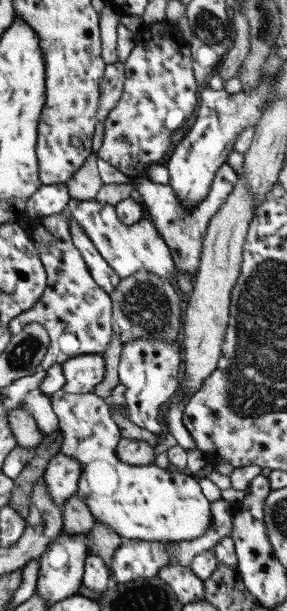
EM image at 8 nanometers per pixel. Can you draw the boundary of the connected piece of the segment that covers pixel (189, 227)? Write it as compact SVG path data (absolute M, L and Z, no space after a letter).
M225 162L215 173L215 178L211 183L206 199L201 201L196 208L186 210L179 202L178 196L170 187L170 184L158 184L144 177L132 179L131 184L140 193L141 200L145 203L147 215L152 217L158 234L164 239L166 246L170 249L170 254L178 273L186 272L186 274L192 274L192 276L197 274L202 254L203 239L206 236L210 219L214 217L216 212L220 211L220 207L222 207L238 180L238 173Z

